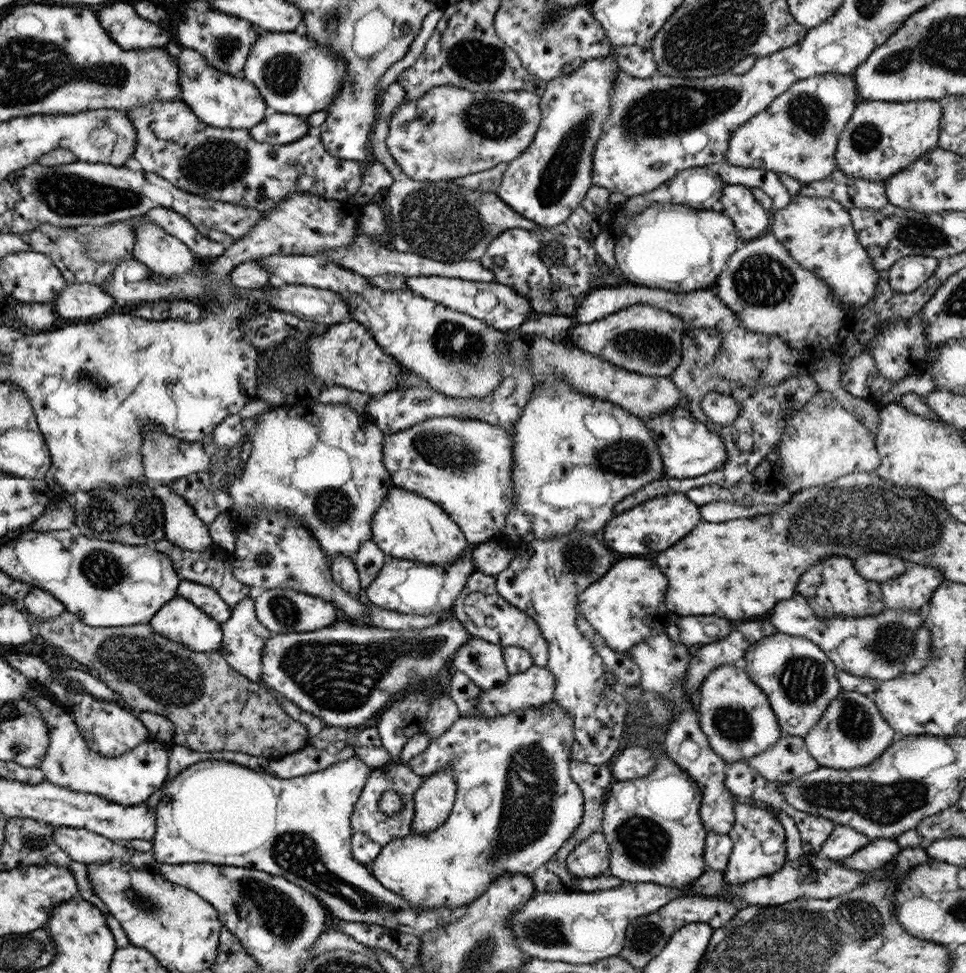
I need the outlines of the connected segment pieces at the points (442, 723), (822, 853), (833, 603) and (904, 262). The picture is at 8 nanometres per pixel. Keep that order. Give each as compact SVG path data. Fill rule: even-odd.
M449 695L435 698L429 704L422 732L429 735L429 740L439 737L441 733L449 730L449 727L453 726L453 722L459 717L457 705Z
M835 824L832 830L817 854L820 859L843 861L870 842L870 839L859 832L854 832L853 828L847 826Z
M827 555L825 559L819 559L813 566L809 566L805 574L799 575L795 593L803 595L809 608L817 611L817 615L824 610L826 615L861 617L873 615L884 608L880 583L859 576L853 567L853 560L845 555Z
M907 256L897 259L886 271L889 288L899 294L913 292L933 274L938 259L929 256Z

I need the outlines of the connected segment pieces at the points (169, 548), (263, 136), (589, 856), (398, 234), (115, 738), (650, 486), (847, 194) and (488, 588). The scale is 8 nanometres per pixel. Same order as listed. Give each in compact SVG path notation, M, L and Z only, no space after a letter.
M163 538L155 543L153 549L167 555L173 561L173 569L177 571L180 579L190 580L197 584L211 587L225 601L225 604L229 608L233 608L239 600L243 600L243 598L249 596L251 588L241 584L233 577L233 573L231 573L232 552L219 547L217 543L212 542L203 551L189 551Z
M268 111L259 124L249 128L249 135L256 141L269 144L289 144L309 132L304 117Z
M601 831L593 832L579 842L566 856L566 870L575 878L593 878L610 875L608 871L608 845Z
M390 83L383 90L376 106L375 122L372 126L367 149L369 156L383 166L391 175L386 200L389 217L393 227L393 248L399 252L411 252L435 261L456 263L464 260L480 260L487 244L498 234L512 228L526 231L537 225L518 215L505 205L493 192L477 191L459 187L451 179L437 181L418 181L403 174L390 156L385 145L388 133L388 120L392 110L403 100L403 91L397 83Z
M76 691L67 692L65 700L73 708L73 719L76 725L79 728L89 728L89 734L93 736L95 742L95 751L103 756L121 758L123 753L135 748L137 744L145 741L150 736L150 733L137 719L134 712L129 713L123 707L116 705L115 702L103 701L85 692L79 693Z
M661 478L657 481L645 483L645 486L629 494L624 500L617 502L613 507L612 516L617 516L621 514L621 512L628 511L632 506L643 503L645 500L650 500L654 498L654 496L668 494L669 492L685 493L689 490L692 490L689 479Z
M836 169L829 176L821 178L821 180L813 180L813 182L801 183L801 190L795 195L809 197L827 197L836 200L844 209L865 208L865 209L881 209L887 204L885 197L885 189L883 189L883 181L866 181L845 175L843 171Z
M474 570L467 576L467 582L452 604L451 612L455 619L461 622L466 633L473 638L484 640L491 644L497 644L501 648L513 646L525 649L531 655L533 664L546 668L547 643L542 638L541 632L535 621L521 612L515 606L510 605L495 588L495 577L487 576Z

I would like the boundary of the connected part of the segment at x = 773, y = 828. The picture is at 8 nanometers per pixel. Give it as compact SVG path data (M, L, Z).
M737 800L733 806L733 826L727 836L732 843L732 852L728 859L728 866L723 872L724 882L741 885L743 882L754 880L764 875L771 875L781 869L785 859L785 832L783 825L759 805L749 801Z

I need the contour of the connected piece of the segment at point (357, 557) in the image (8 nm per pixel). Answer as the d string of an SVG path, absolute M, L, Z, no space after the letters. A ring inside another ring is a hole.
M367 540L359 545L359 549L351 555L350 559L355 565L360 588L365 589L388 558L377 548L373 541Z

